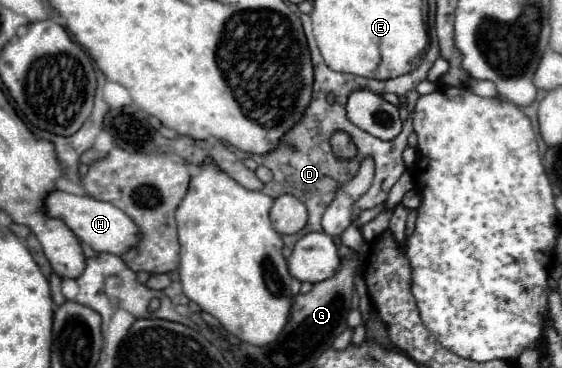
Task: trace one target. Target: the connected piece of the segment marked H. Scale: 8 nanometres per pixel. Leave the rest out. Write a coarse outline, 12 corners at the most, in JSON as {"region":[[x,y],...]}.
{"region":[[64,191],[46,197],[98,253],[124,255],[140,243],[138,225],[116,205]]}

